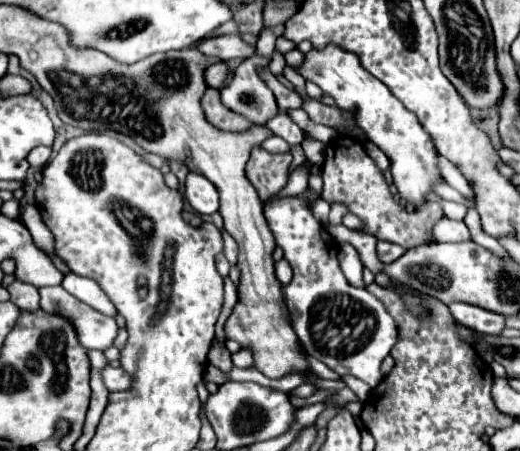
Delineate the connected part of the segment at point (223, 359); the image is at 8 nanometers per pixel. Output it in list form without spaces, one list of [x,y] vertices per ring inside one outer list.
[[[216,341],[212,343],[212,347],[210,347],[210,353],[208,353],[208,361],[212,363],[212,365],[216,365],[222,373],[230,373],[232,371],[232,361],[230,361],[230,353],[224,349],[224,347],[220,347]]]

